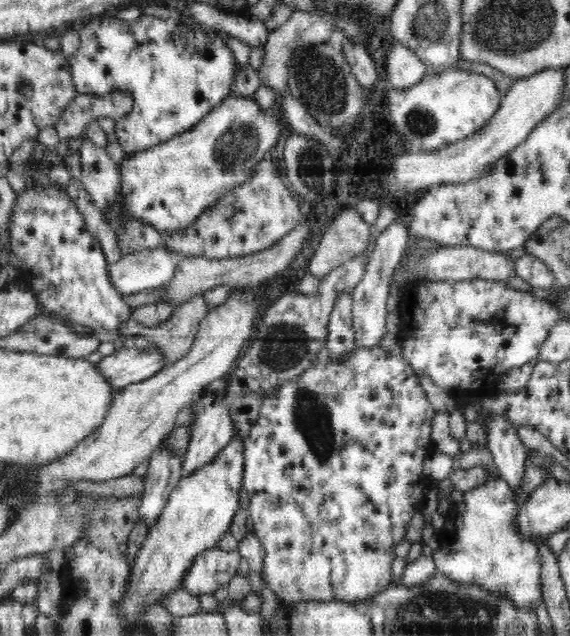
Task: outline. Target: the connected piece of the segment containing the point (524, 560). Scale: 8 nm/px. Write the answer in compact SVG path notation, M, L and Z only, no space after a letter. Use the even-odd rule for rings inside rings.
M492 478L473 490L464 493L462 502L452 503L444 516L443 522L438 525L435 536L436 551L433 552L434 563L438 576L448 577L450 580L474 585L496 593L498 597L507 598L518 608L533 608L535 611L538 604L543 601L542 559L538 551L538 543L520 534L515 528L516 506L515 494L506 480Z

